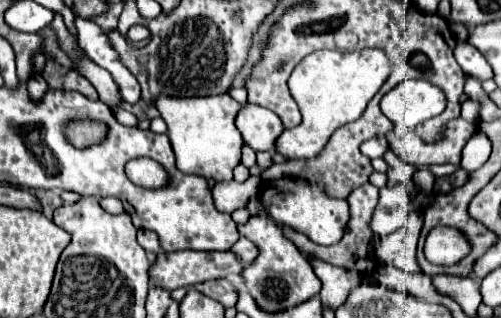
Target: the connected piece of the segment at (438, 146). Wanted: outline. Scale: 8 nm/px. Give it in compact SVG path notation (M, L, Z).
M457 119L457 123L449 123L449 131L445 131L443 141L439 143L423 143L419 137L411 135L405 139L391 137L389 147L415 169L427 169L435 163L459 163L461 147L469 141L473 131L475 125Z

